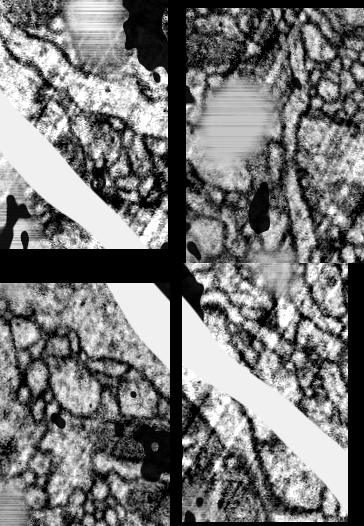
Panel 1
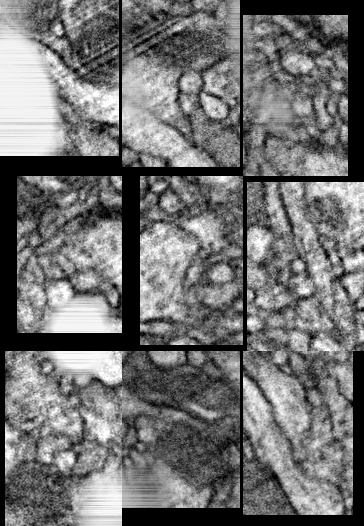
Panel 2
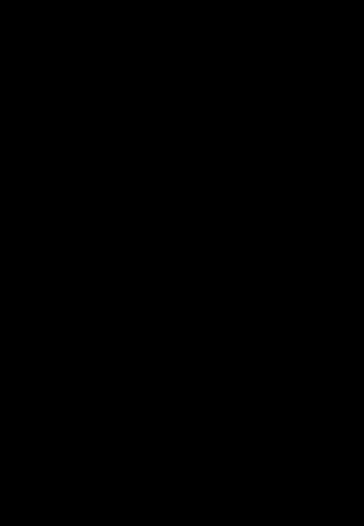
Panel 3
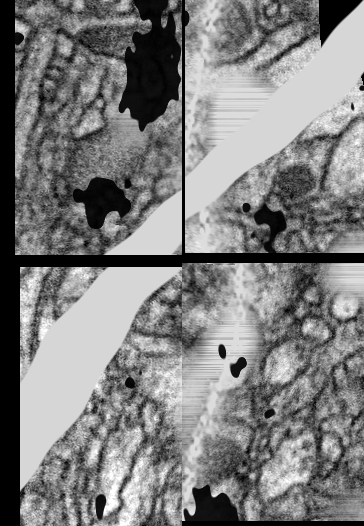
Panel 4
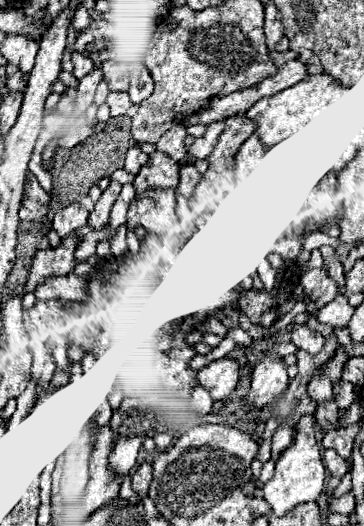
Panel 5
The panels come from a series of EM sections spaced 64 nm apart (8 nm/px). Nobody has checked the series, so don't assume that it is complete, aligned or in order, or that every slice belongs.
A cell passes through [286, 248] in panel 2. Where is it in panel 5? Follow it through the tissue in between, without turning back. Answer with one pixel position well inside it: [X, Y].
[35, 202]

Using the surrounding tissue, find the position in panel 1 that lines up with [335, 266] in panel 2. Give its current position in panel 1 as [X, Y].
[351, 254]

